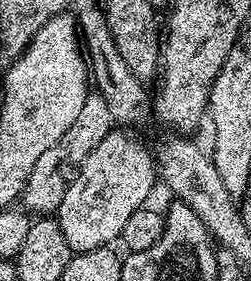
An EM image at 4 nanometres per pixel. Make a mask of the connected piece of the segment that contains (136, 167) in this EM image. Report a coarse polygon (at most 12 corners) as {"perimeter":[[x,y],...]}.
{"perimeter":[[115,128],[56,212],[73,254],[116,243],[158,185],[154,155]]}

